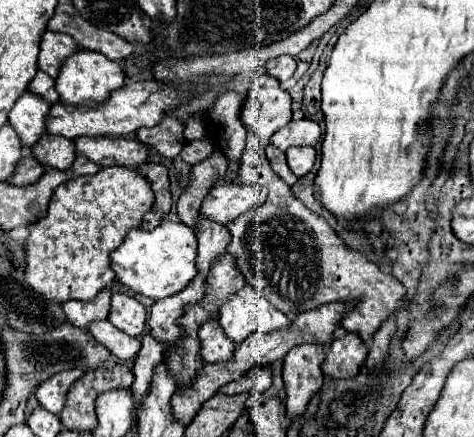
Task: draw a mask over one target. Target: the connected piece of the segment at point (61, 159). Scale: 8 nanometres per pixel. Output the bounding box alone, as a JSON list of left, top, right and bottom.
[33,133,75,169]

